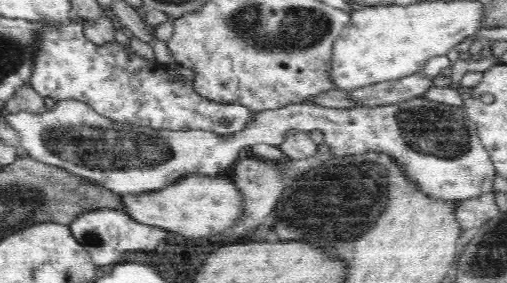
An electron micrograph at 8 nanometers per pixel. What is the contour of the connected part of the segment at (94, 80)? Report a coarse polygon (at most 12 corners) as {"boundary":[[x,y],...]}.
{"boundary":[[83,23],[33,31],[29,85],[151,129],[223,136],[254,123],[193,71],[92,43]]}

